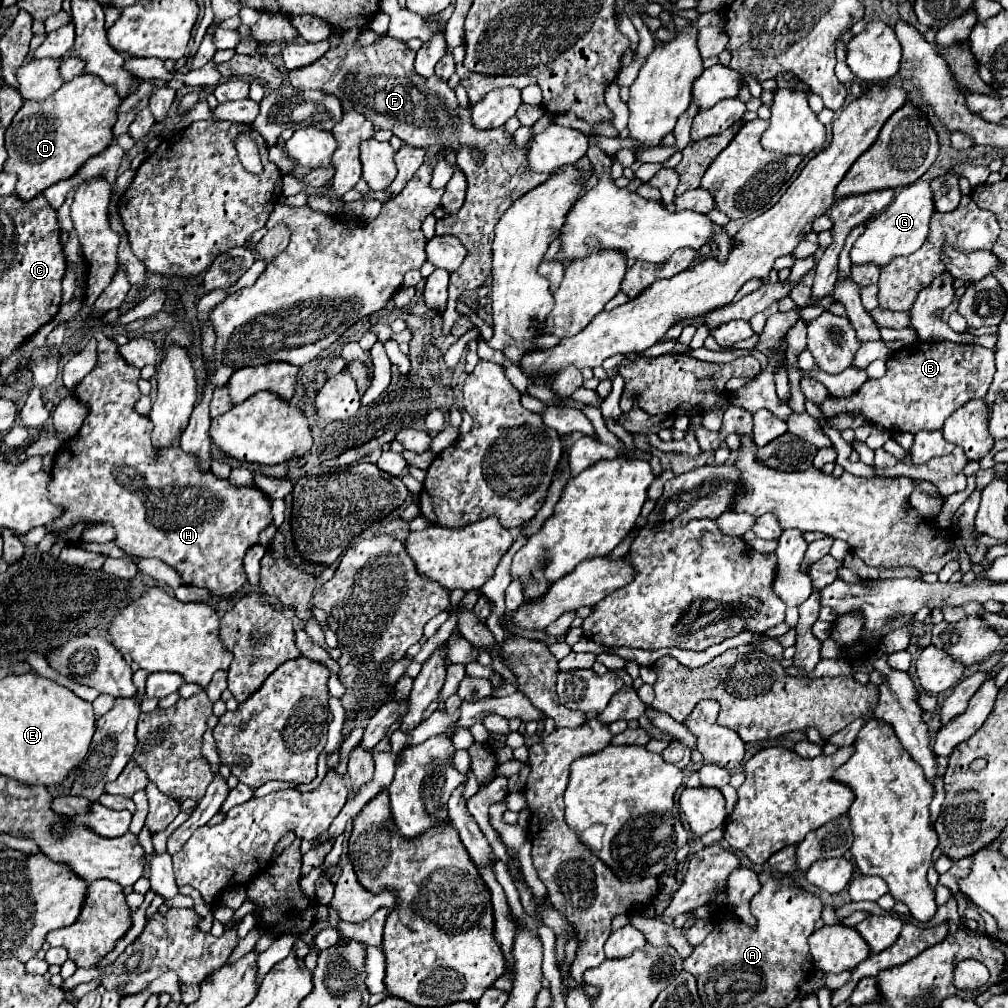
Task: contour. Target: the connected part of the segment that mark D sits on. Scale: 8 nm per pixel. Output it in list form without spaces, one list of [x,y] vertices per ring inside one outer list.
[[[89,73],[67,81],[43,101],[27,99],[5,133],[9,153],[5,171],[19,177],[15,193],[23,201],[33,199],[57,181],[73,177],[89,157],[103,153],[113,141],[113,125],[121,101],[115,87]]]

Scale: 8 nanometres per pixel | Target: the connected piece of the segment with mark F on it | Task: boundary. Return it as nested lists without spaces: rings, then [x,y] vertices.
[[[343,31],[341,43],[327,51],[321,59],[299,71],[287,71],[287,77],[297,89],[321,89],[335,95],[343,111],[359,111],[373,121],[375,129],[389,129],[403,143],[413,147],[439,145],[453,149],[457,155],[457,167],[465,173],[469,189],[463,207],[455,215],[447,215],[437,221],[437,235],[455,235],[469,251],[463,265],[449,279],[449,303],[443,317],[443,335],[449,335],[459,313],[455,311],[457,297],[463,291],[479,289],[491,275],[491,243],[495,237],[495,225],[501,215],[533,187],[545,183],[549,173],[535,173],[527,167],[527,149],[513,145],[513,135],[503,127],[491,131],[479,131],[471,123],[471,105],[457,105],[455,91],[447,81],[437,75],[423,79],[415,73],[415,51],[405,41],[383,37],[377,45],[359,45],[357,39],[363,31]]]

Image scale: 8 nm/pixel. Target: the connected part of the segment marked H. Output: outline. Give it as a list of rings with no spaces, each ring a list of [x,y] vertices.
[[[95,331],[99,343],[99,361],[95,369],[85,375],[77,385],[77,399],[89,405],[89,415],[81,431],[65,441],[55,453],[53,479],[49,483],[49,499],[55,505],[63,505],[65,513],[47,525],[47,529],[59,531],[75,525],[77,521],[109,523],[115,527],[115,543],[127,553],[137,557],[157,557],[181,575],[183,585],[195,585],[209,591],[213,597],[229,597],[247,581],[243,569],[245,551],[259,543],[259,533],[273,523],[271,503],[261,489],[255,487],[231,487],[227,479],[215,477],[211,471],[199,467],[195,455],[185,453],[181,447],[157,451],[151,445],[151,419],[135,413],[133,405],[141,397],[137,387],[139,369],[129,367],[117,353],[117,345]]]

